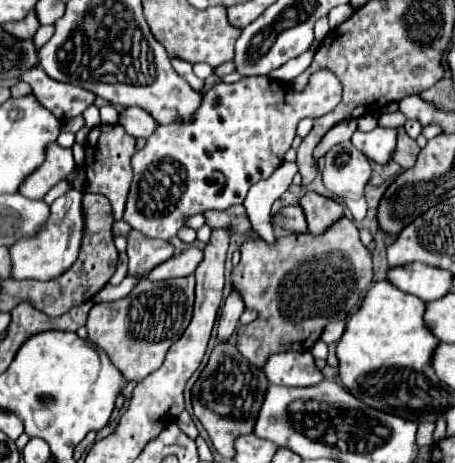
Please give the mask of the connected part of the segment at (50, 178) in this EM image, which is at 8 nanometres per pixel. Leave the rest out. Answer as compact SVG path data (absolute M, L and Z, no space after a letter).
M53 142L47 148L45 162L37 168L37 172L25 178L25 182L19 188L19 194L41 200L57 182L65 180L73 172L73 168L75 168L75 160L71 148L63 148L57 142Z

